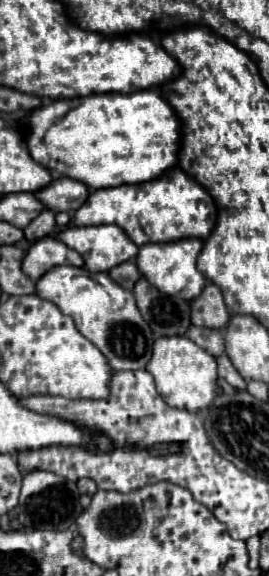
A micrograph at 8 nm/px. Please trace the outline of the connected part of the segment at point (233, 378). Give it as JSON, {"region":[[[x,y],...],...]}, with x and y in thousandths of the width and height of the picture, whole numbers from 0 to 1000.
{"region":[[[844,616],[799,620],[807,627],[807,651],[829,655],[851,668],[866,668],[874,675],[911,675],[911,661],[896,658],[896,651],[874,644],[874,637],[859,634],[859,627],[844,623]]]}

